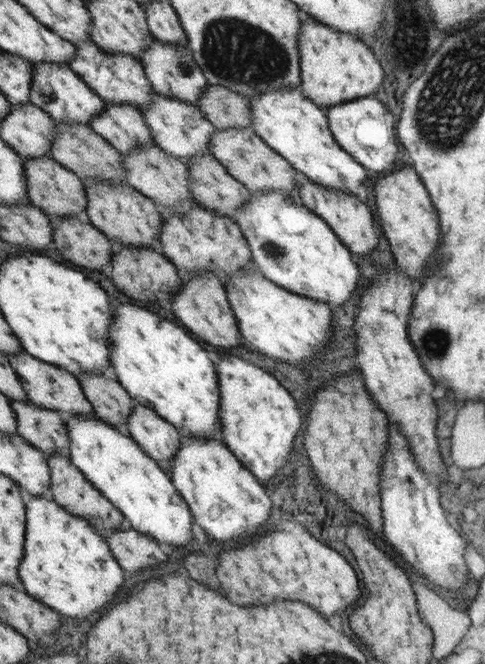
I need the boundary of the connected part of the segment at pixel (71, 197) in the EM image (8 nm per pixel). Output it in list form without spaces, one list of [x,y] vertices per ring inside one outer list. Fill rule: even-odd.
[[[52,155],[40,158],[26,158],[26,174],[29,175],[30,202],[40,206],[52,216],[80,216],[89,209],[89,194],[85,179],[78,176]]]

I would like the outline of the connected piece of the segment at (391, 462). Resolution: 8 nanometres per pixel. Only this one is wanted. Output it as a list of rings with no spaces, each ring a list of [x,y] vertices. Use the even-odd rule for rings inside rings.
[[[389,423],[389,451],[386,454],[386,474],[381,474],[381,509],[384,511],[385,541],[401,554],[402,562],[417,574],[442,590],[462,590],[468,580],[464,564],[464,538],[450,526],[440,506],[440,492],[430,484],[428,474],[421,469],[409,446],[408,438],[401,434],[398,425]]]

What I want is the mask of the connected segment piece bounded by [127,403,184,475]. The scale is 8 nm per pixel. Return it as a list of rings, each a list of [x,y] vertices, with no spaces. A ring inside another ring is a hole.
[[[137,405],[127,427],[130,434],[145,447],[145,451],[173,474],[173,460],[181,449],[181,430],[164,419],[152,406]]]

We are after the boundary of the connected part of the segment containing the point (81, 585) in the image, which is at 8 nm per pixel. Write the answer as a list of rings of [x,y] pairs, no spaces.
[[[33,496],[27,504],[29,532],[27,533],[27,555],[22,562],[21,577],[23,588],[50,605],[54,610],[70,618],[90,618],[96,612],[102,612],[110,604],[116,602],[118,594],[126,584],[125,568],[114,554],[113,547],[107,537],[97,533],[96,527],[88,518],[82,518],[73,511],[62,506],[60,502],[49,496]]]

